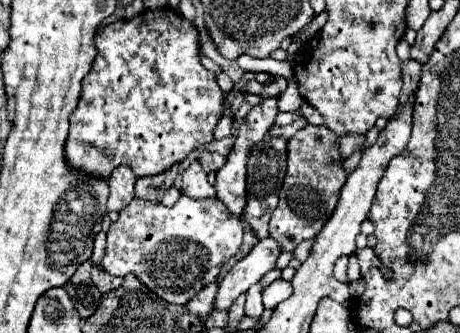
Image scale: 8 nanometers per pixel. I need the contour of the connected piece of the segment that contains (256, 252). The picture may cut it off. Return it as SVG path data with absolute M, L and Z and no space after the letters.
M260 240L250 252L248 256L244 256L240 262L236 262L228 274L218 282L218 292L216 292L216 300L214 300L214 308L210 314L214 312L226 312L232 302L246 292L252 284L256 284L268 270L274 268L276 258L280 254L280 246L272 240Z

